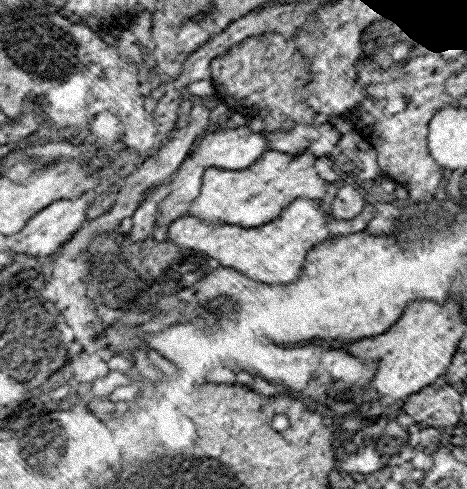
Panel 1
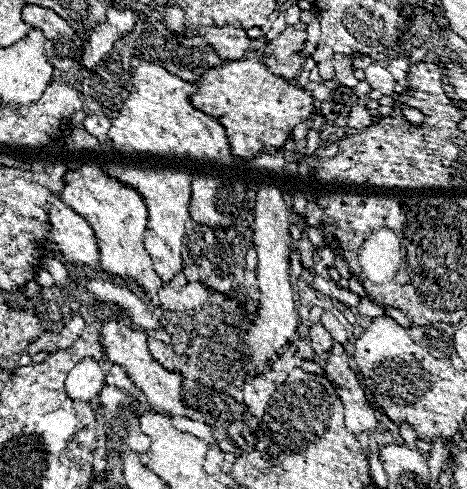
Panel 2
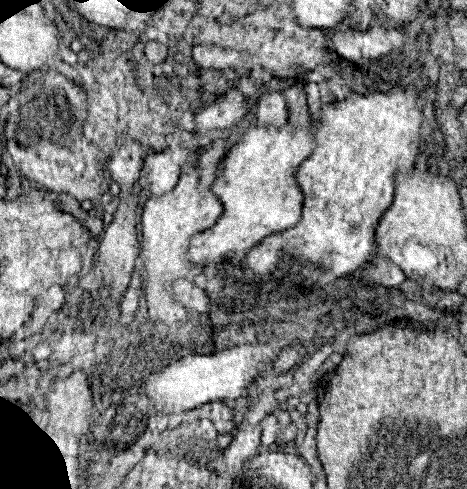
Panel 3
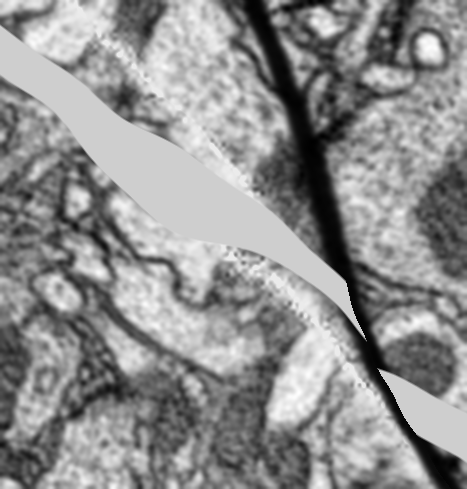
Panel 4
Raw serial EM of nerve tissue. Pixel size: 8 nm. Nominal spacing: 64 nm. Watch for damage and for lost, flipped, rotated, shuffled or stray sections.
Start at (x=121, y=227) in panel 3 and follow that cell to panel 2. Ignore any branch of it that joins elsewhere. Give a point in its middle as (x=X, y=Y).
(x=124, y=345)

